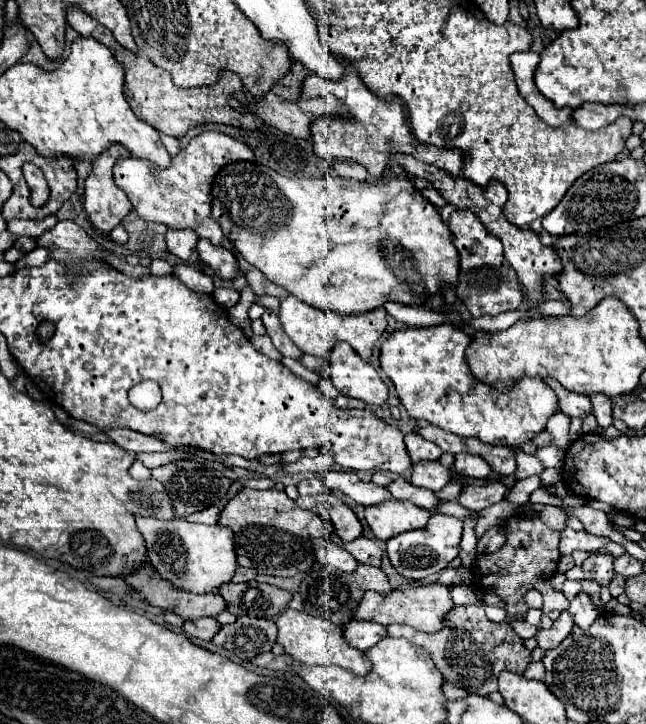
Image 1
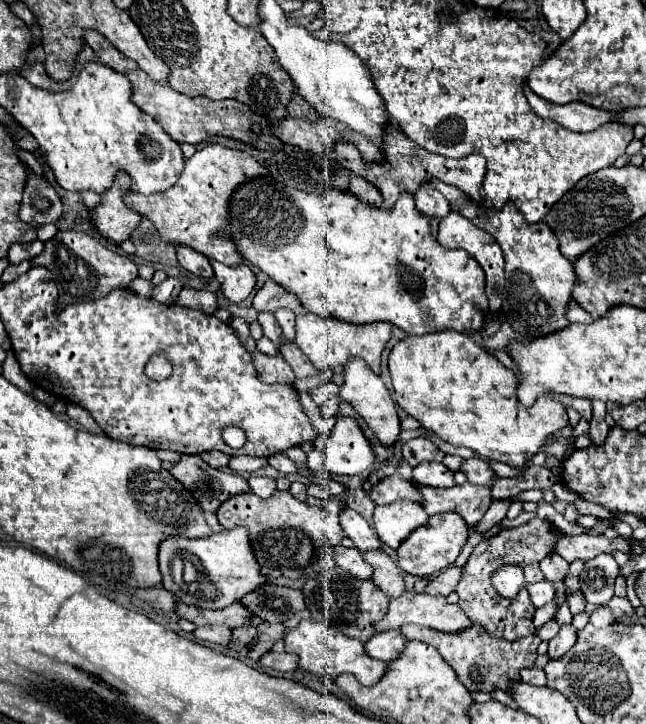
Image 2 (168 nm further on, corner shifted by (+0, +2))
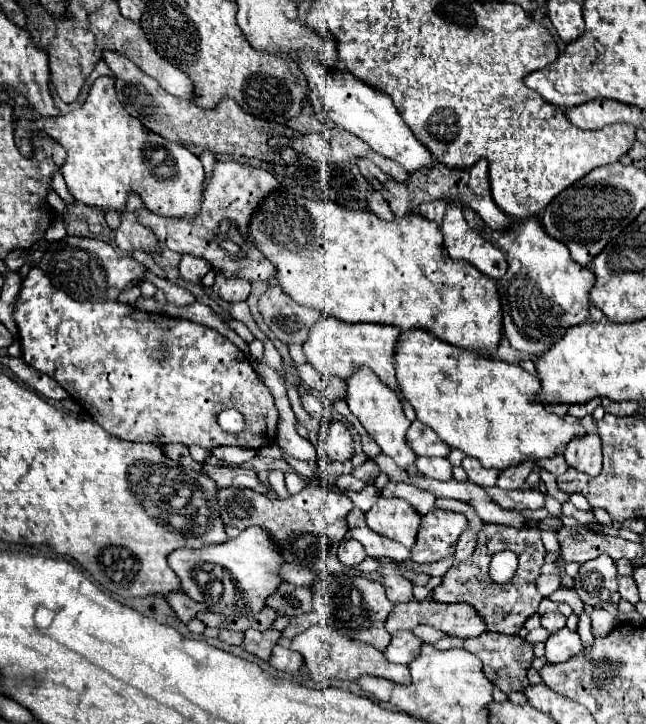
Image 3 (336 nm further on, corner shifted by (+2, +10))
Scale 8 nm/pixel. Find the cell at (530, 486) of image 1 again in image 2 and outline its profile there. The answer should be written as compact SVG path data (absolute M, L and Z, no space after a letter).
M496 499L496 501L492 501L490 509L486 511L486 515L480 519L480 523L474 529L476 531L488 531L488 529L492 529L496 523L500 523L506 517L508 507L510 507L510 499L504 499L504 501Z

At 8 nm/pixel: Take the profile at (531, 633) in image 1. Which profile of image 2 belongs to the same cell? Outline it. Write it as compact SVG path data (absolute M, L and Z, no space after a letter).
M552 619L544 624L536 634L542 641L549 641L558 634L559 629L560 626Z

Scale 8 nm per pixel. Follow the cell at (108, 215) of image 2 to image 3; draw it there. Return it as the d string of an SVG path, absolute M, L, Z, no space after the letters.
M130 195L126 211L120 215L122 225L116 231L116 245L128 253L146 251L150 255L158 255L160 253L158 239L154 239L154 233L150 233L150 229L142 227L136 219L136 211L142 207L144 207L142 199L136 195Z

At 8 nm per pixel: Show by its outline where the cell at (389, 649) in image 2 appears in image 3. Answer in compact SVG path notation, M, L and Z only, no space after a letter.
M398 631L390 645L386 647L384 655L388 657L388 661L392 663L400 663L400 665L410 665L410 661L414 661L414 657L418 657L422 647L422 641L418 641L418 637L410 631Z

